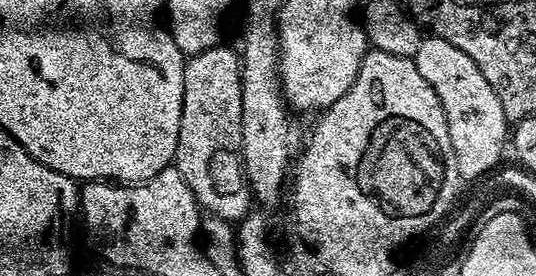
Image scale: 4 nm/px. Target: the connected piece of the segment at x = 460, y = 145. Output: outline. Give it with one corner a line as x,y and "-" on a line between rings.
437,35
421,38
414,58
418,73
426,77
430,89
434,89
438,101
442,101
461,180
487,176
500,163
500,154
504,147
506,151
506,140
510,135
510,120
504,116
502,101
498,101
494,89
490,89
490,81
482,77
482,69
478,69
462,49
450,45
450,41
442,41
442,37

